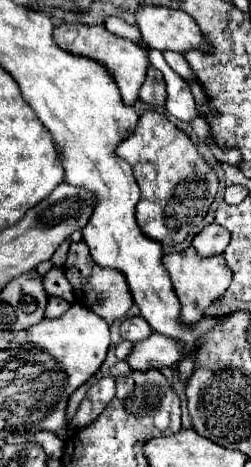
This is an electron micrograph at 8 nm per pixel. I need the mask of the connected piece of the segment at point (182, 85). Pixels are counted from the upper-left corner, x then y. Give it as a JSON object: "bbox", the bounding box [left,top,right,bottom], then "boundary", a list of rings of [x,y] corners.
{"bbox":[146,48,198,122],"boundary":[[[146,48],[148,52],[148,60],[154,68],[158,68],[164,74],[164,82],[166,82],[166,108],[170,114],[174,114],[180,122],[192,122],[198,112],[196,112],[196,104],[190,92],[190,86],[186,80],[182,80],[164,60],[162,52],[154,50],[154,48]]]}

